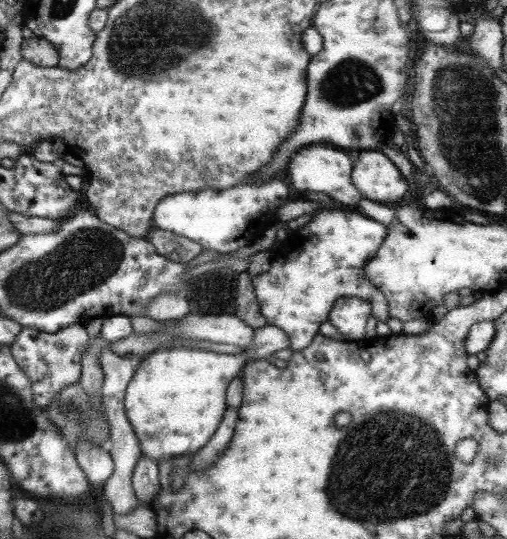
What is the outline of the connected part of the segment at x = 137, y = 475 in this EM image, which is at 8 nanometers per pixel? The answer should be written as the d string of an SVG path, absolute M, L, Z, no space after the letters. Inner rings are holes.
M140 453L132 469L131 485L140 504L150 507L152 499L158 493L157 463Z

